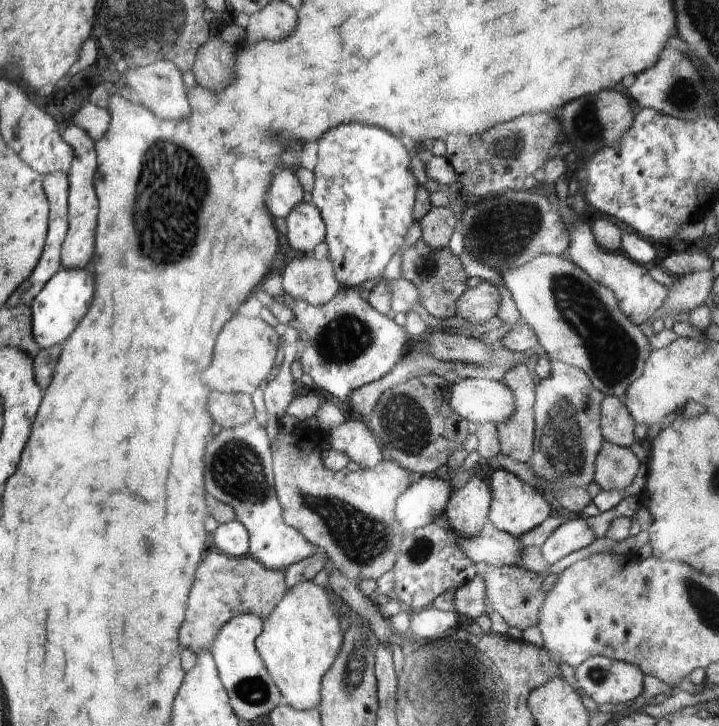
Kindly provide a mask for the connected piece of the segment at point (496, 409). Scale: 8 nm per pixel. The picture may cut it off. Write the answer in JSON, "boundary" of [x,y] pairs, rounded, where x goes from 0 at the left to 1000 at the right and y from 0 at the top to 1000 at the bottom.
{"boundary":[[[643,521],[638,526],[631,526],[626,532],[622,547],[623,559],[634,573],[654,581],[656,588],[673,581],[683,584],[698,584],[709,570],[715,570],[715,545],[707,532],[701,532],[698,525],[673,522]]]}

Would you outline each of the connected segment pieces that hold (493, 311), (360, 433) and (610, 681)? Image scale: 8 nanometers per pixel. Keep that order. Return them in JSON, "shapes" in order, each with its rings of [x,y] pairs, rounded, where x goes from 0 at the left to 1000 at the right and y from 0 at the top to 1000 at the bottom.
{"shapes":[[[[677,387],[668,388],[659,397],[651,395],[634,419],[636,435],[662,448],[672,448],[693,434],[693,419],[695,419],[693,408],[695,408],[693,399]]],[[[481,579],[459,592],[453,603],[460,617],[483,625],[485,635],[492,635],[503,645],[520,645],[535,631],[508,579]]],[[[823,902],[801,919],[800,934],[814,956],[832,970],[868,970],[896,950],[896,933],[887,917]]]]}

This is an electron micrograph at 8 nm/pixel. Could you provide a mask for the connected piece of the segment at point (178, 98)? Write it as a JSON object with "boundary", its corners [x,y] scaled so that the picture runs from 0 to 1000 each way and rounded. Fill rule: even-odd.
{"boundary":[[[221,81],[206,91],[179,92],[175,101],[171,102],[171,109],[172,114],[184,118],[192,127],[197,143],[207,149],[221,164],[256,165],[267,154],[253,101],[234,81]]]}

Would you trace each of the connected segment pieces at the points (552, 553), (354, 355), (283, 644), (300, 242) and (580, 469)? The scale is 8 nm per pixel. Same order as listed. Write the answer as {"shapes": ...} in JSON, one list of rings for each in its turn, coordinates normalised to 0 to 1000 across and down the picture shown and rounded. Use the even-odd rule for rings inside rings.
{"shapes":[[[[812,709],[796,716],[786,716],[779,727],[750,753],[757,774],[769,778],[790,763],[822,751],[830,740],[818,727]]],[[[473,395],[455,419],[435,421],[423,413],[410,413],[406,424],[408,445],[423,471],[416,494],[420,510],[437,525],[435,539],[451,537],[466,555],[480,554],[492,537],[542,512],[567,474],[562,450],[527,433],[492,395]]],[[[423,799],[399,813],[395,824],[371,848],[366,848],[364,871],[355,888],[363,910],[384,941],[392,967],[409,978],[434,978],[445,970],[445,942],[453,924],[465,915],[477,884],[462,813]]],[[[427,274],[414,278],[396,300],[399,329],[412,344],[430,351],[452,333],[452,311],[439,284]]],[[[766,497],[765,517],[744,532],[744,548],[740,556],[743,570],[743,609],[740,609],[740,628],[732,639],[737,642],[740,653],[757,664],[757,669],[768,669],[768,675],[790,675],[793,669],[801,672],[818,671],[828,656],[828,634],[841,606],[834,592],[837,540],[821,526],[821,521],[807,507]]]]}

